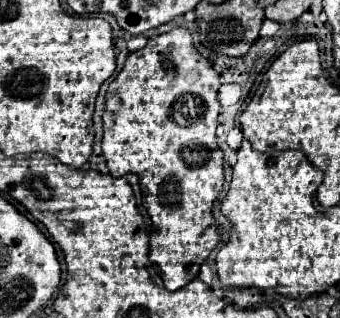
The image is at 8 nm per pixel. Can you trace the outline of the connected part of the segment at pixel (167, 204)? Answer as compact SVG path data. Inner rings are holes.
M187 28L157 36L145 48L127 56L123 70L109 84L103 112L103 156L111 176L135 172L143 190L143 204L153 222L151 264L157 266L167 290L179 290L197 278L199 266L221 242L221 226L213 218L213 204L223 190L223 152L217 146L219 74L193 46Z

